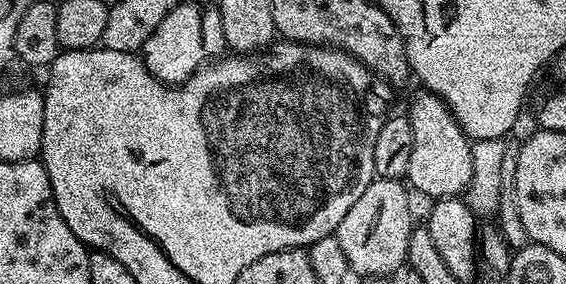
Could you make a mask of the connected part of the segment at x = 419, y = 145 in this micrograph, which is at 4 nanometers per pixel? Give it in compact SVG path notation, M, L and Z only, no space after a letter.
M425 87L418 89L406 108L411 129L414 130L414 152L410 153L407 182L413 190L416 188L432 199L463 194L473 177L471 140L440 95Z

